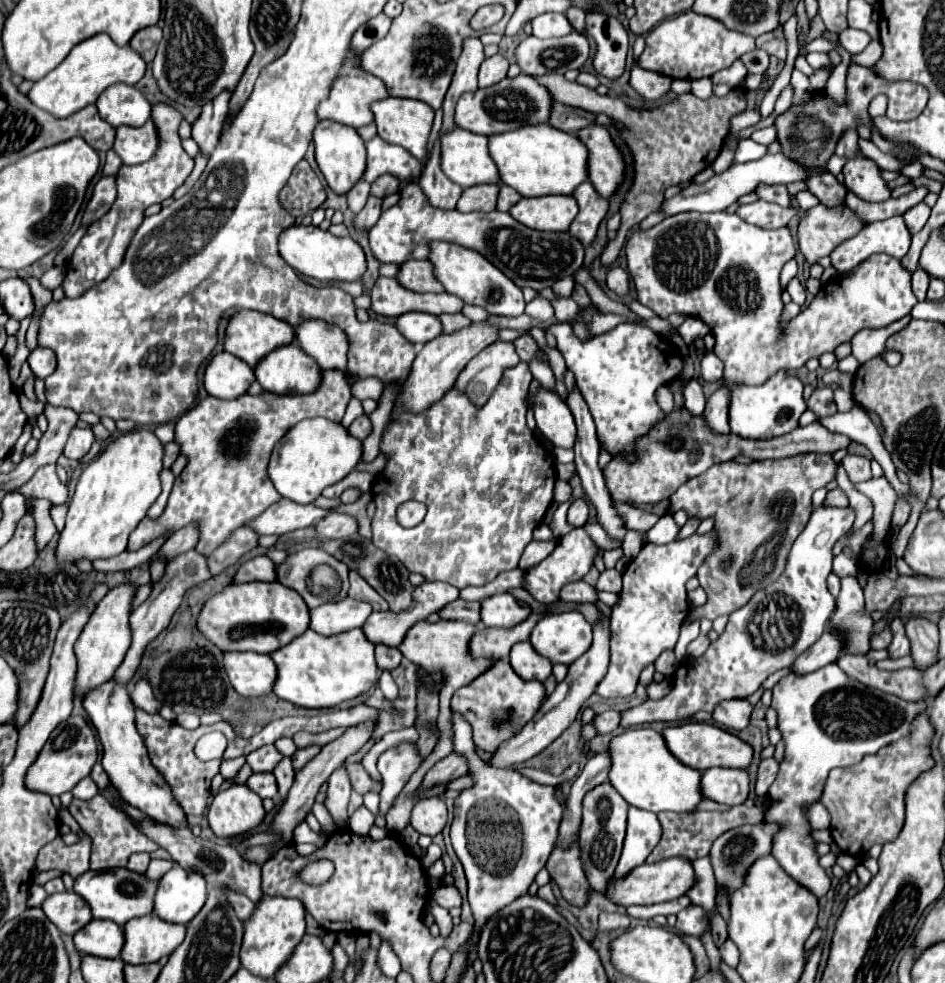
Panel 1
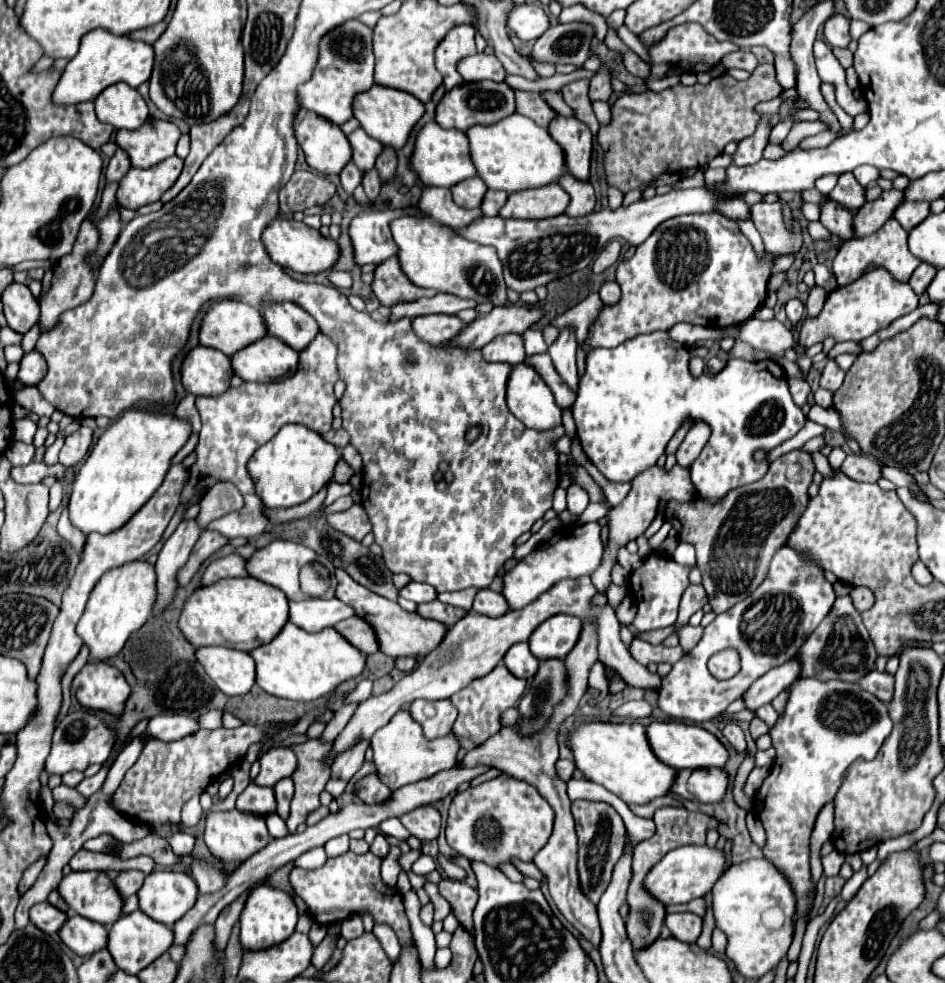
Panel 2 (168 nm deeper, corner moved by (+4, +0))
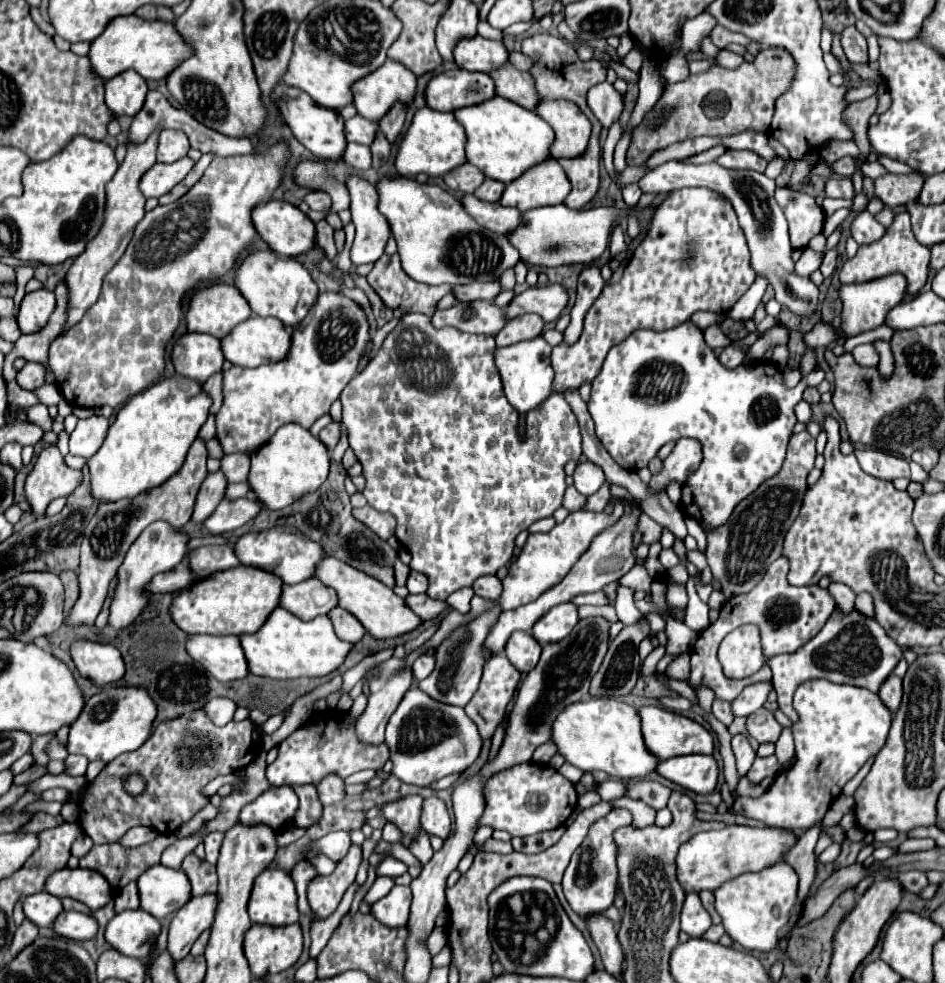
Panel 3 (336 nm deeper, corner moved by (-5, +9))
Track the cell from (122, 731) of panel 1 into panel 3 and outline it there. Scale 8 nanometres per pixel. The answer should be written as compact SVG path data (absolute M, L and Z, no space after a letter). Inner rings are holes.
M76 639L70 645L70 655L80 675L88 677L96 685L114 683L122 677L122 657L114 645L96 643L88 639Z

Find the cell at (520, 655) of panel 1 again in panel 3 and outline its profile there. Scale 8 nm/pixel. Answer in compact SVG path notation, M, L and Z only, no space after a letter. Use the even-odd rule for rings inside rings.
M518 631L508 637L504 653L520 673L530 673L540 659L540 645L530 633Z

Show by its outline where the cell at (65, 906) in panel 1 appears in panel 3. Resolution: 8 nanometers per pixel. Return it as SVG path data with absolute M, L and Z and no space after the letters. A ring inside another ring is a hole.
M34 893L22 899L22 911L28 921L32 921L36 927L50 927L54 917L62 913L62 903L56 897L50 897L50 893Z

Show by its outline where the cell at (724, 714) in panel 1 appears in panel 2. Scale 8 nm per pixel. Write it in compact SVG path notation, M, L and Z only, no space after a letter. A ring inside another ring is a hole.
M731 722L731 724L727 724L725 728L723 728L723 736L733 744L733 748L737 748L739 752L743 752L745 750L745 736L743 736L743 730L735 724L735 722Z

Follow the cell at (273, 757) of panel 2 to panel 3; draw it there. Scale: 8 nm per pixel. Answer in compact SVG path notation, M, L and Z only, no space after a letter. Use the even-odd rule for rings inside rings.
M326 709L320 715L314 715L314 721L308 721L300 729L296 729L288 739L278 745L278 757L274 763L266 767L266 779L270 785L318 785L326 775L334 773L342 779L362 769L382 769L390 759L390 749L386 743L372 745L362 743L356 735L354 723L358 717L334 709ZM342 723L348 723L344 729Z

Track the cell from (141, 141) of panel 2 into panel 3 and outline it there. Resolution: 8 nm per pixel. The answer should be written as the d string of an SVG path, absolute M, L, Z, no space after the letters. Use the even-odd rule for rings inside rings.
M164 129L160 133L160 143L158 143L158 161L174 163L174 161L186 157L188 149L190 149L188 137L182 131Z

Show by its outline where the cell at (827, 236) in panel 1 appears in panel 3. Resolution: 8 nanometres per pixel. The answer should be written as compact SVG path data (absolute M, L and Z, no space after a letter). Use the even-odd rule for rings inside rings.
M886 173L874 179L874 195L888 205L890 209L898 205L906 205L910 199L918 199L924 185L922 173L906 173L906 175L892 175Z

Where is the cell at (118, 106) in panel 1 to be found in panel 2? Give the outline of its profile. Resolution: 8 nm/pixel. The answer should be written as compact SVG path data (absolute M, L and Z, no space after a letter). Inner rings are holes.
M113 84L109 88L105 88L97 98L95 98L95 112L97 112L97 118L103 122L103 124L111 124L115 126L117 130L121 128L127 128L127 130L137 130L149 116L149 108L145 104L145 100L141 98L141 94L131 88L129 84Z

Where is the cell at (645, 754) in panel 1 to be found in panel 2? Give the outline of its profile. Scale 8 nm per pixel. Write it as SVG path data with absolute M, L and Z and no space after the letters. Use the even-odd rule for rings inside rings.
M639 722L583 724L569 734L569 746L583 776L605 786L627 804L649 804L655 798L671 794L677 770L669 768L653 754L645 726Z

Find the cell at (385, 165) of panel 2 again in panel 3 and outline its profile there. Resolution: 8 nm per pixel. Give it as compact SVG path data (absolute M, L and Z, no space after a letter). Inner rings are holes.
M394 103L392 109L380 119L380 129L390 143L394 143L396 137L400 135L402 125L404 125L404 117L406 117L406 105L404 103Z

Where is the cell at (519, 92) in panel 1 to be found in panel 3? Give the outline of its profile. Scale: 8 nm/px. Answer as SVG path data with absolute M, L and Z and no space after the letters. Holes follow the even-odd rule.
M452 69L432 77L424 91L426 103L436 111L454 111L494 97L494 83L486 73Z

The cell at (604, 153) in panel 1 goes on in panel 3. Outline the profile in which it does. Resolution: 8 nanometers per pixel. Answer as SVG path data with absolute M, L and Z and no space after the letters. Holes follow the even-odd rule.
M540 97L534 111L554 129L556 139L550 145L550 155L554 159L576 157L586 149L586 141L590 139L590 121L576 103Z

